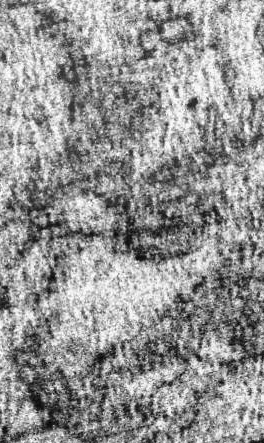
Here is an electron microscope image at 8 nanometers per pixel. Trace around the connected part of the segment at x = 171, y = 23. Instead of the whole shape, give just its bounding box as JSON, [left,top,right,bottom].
[159,16,193,40]

